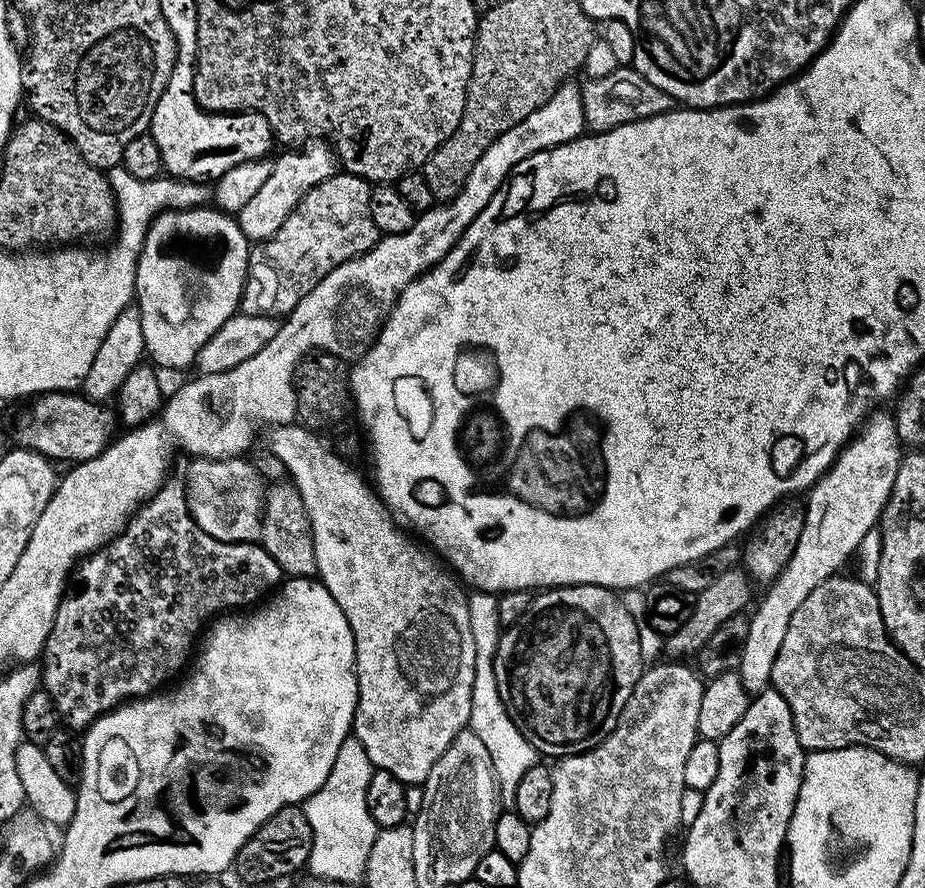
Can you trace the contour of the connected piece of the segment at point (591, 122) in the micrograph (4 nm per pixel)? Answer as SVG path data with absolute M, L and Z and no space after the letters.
M618 66L606 78L588 80L581 87L582 110L584 123L593 133L609 132L618 126L626 126L630 122L645 120L663 112L671 112L674 101L666 90L658 90L654 82L650 82L641 72L631 66Z

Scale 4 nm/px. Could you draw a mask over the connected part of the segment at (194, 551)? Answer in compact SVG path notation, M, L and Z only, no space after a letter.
M169 475L163 486L157 490L156 495L151 500L144 501L133 512L119 536L109 540L104 547L96 549L95 552L85 556L83 560L75 565L74 579L71 581L70 591L60 600L48 640L44 643L42 653L42 661L44 660L44 664L42 663L43 691L52 695L60 719L69 729L87 730L98 717L105 716L107 712L120 707L121 704L141 696L153 695L157 689L164 686L159 686L159 684L166 683L187 662L188 651L191 650L196 635L198 635L198 640L206 622L211 621L213 617L225 610L244 610L257 602L263 601L281 583L281 580L282 573L278 562L274 562L274 558L270 558L270 554L266 554L266 550L261 548L259 543L227 544L218 538L210 538L210 534L206 534L206 530L202 530L190 514L185 477L183 475Z

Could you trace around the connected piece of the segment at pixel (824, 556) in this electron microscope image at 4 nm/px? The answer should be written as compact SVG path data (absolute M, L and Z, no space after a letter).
M883 411L873 412L864 421L848 445L837 454L836 461L807 493L804 529L798 546L794 546L794 558L790 558L780 577L767 585L765 592L768 593L761 598L748 622L738 671L740 684L750 694L769 691L774 658L778 658L778 650L782 650L782 638L786 638L794 610L806 602L814 586L822 586L822 582L837 575L843 569L840 567L857 555L857 548L867 532L879 525L902 459L895 418L891 411Z

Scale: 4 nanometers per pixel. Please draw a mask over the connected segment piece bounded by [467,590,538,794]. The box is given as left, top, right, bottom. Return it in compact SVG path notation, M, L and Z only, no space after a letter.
M472 590L467 593L468 609L470 610L470 634L474 634L474 686L470 698L470 718L468 723L470 731L482 738L486 750L490 750L492 771L495 772L498 788L501 793L510 794L518 790L518 782L522 774L530 770L538 762L538 753L535 746L530 743L514 726L502 696L498 694L498 678L494 678L494 654L498 650L498 642L502 625L498 618L497 593Z

